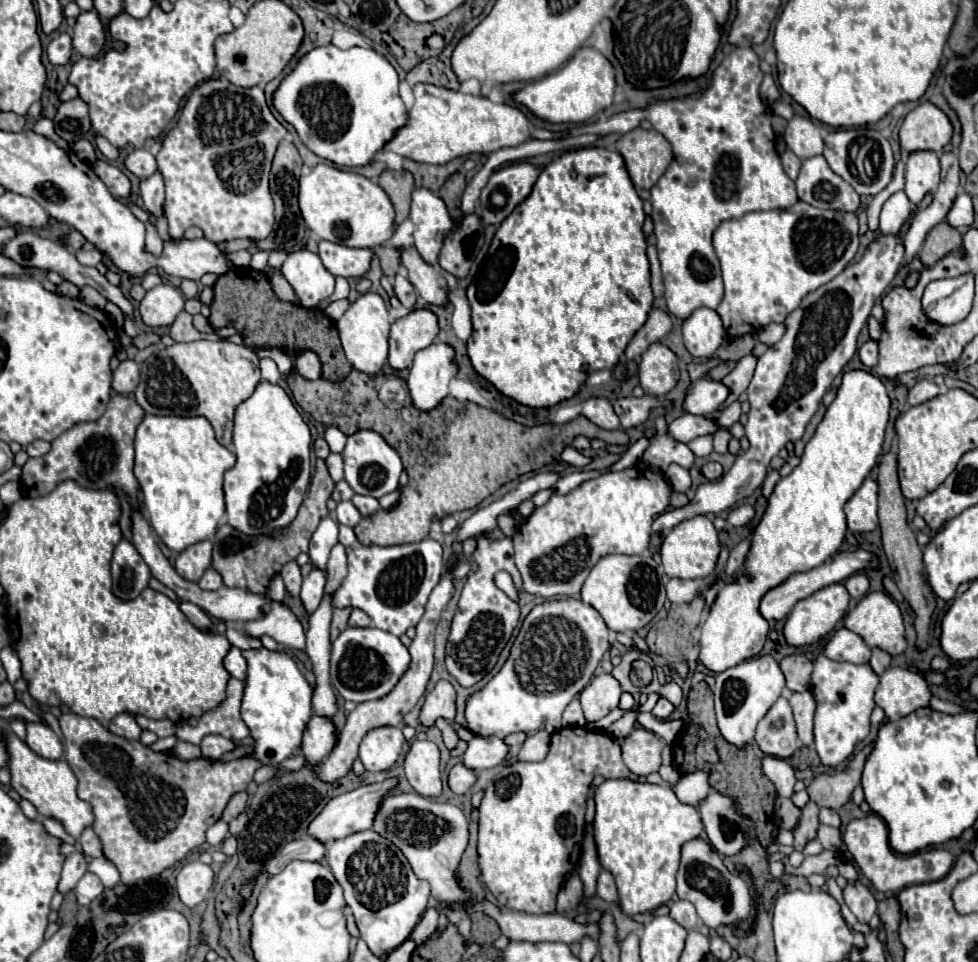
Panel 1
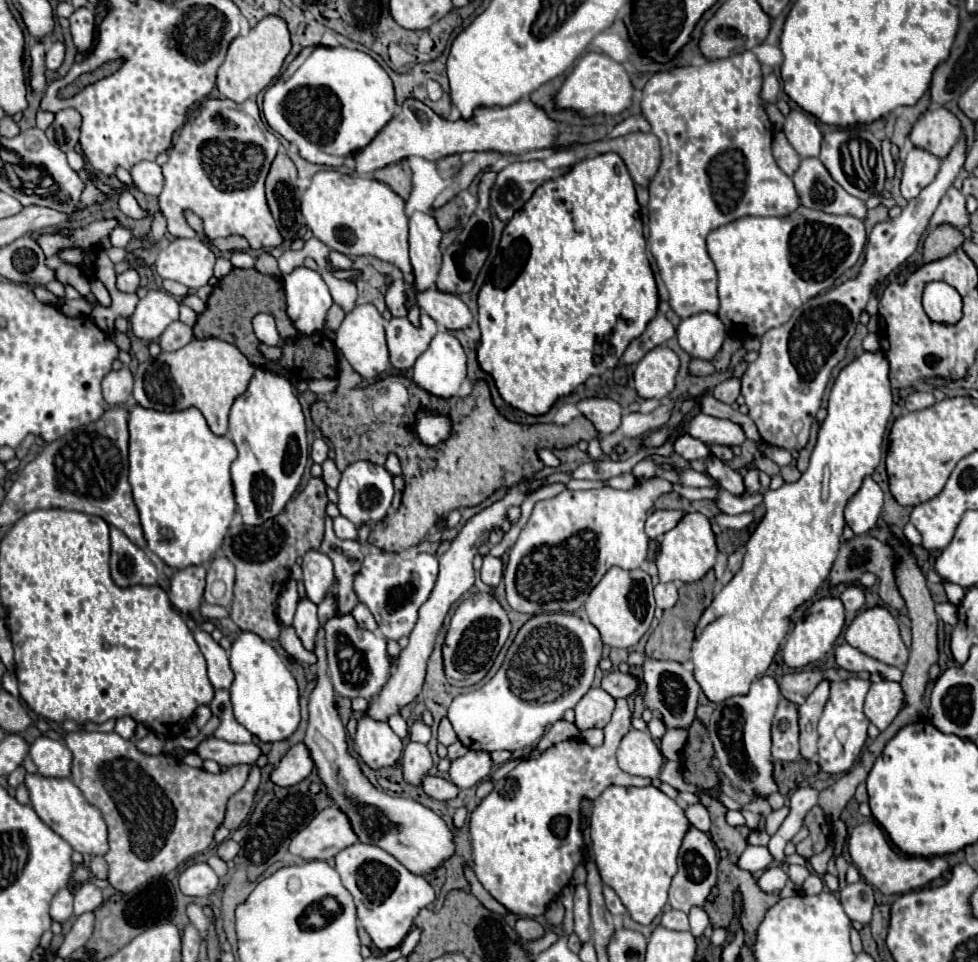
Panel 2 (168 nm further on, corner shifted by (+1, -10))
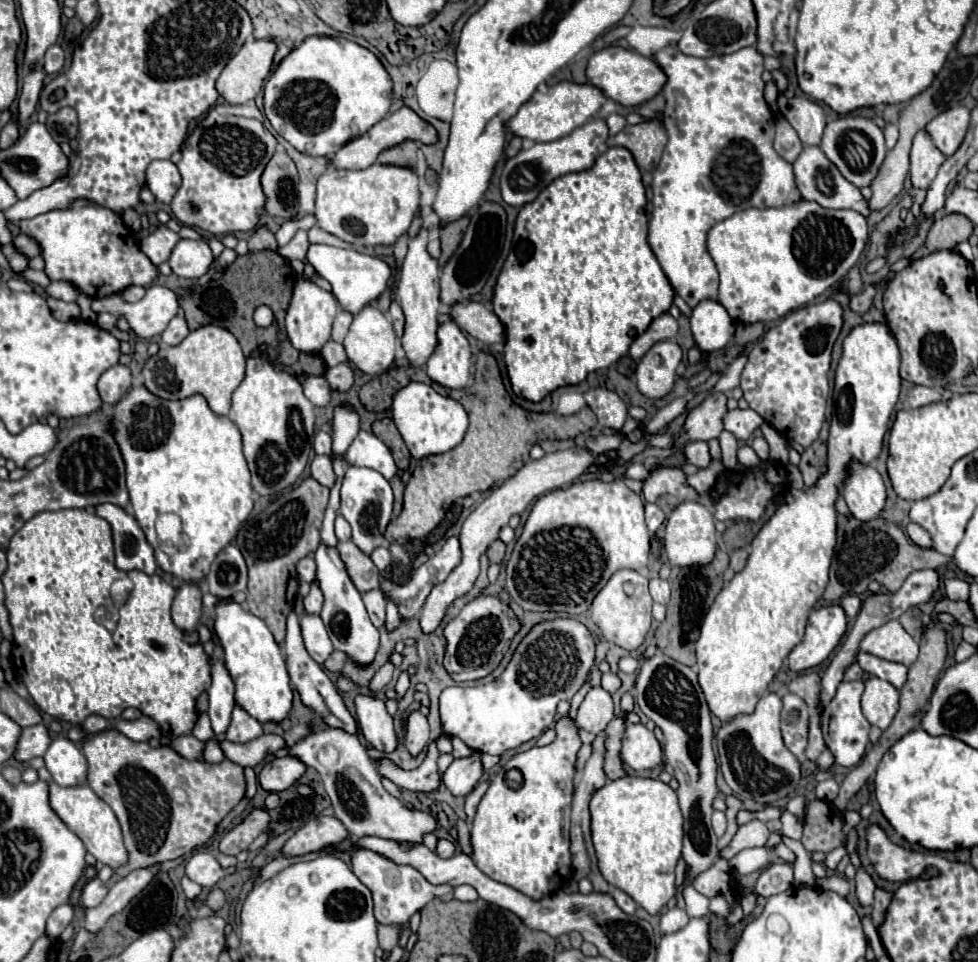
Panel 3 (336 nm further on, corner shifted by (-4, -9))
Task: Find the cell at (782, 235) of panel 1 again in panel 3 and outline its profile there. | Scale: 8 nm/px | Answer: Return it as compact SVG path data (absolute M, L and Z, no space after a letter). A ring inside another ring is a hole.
M801 200L787 208L747 208L727 220L717 222L707 234L707 250L719 270L719 302L739 324L773 322L787 312L801 308L837 284L859 260L867 244L867 220L855 210L829 210L817 202Z

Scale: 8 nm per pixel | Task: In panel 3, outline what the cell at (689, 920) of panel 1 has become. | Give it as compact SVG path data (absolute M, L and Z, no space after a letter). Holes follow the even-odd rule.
M681 908L667 910L667 912L661 916L661 932L663 932L663 934L677 932L677 930L681 930L683 926L687 926L687 922L689 922L689 916L687 916L685 910L681 910Z

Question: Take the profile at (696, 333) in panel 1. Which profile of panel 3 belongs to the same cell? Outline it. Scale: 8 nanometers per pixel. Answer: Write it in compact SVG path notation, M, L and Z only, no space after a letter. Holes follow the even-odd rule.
M715 300L699 302L691 312L689 324L693 340L703 352L725 348L735 332L733 320L729 318L727 310Z

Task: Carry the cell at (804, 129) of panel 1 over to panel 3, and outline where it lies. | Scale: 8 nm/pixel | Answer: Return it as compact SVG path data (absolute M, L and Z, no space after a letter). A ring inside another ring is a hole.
M781 96L777 104L805 146L821 144L821 136L825 128L825 112L817 102L805 96L795 96L791 100Z

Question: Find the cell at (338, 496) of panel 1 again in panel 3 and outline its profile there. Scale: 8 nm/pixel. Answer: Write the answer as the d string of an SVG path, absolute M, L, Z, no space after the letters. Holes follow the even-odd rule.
M315 456L313 462L310 464L311 476L327 486L327 488L333 488L335 486L335 472L333 471L333 465L329 456Z

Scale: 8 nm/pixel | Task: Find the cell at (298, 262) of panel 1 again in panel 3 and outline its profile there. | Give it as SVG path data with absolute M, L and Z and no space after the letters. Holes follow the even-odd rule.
M301 276L293 288L291 304L289 304L287 318L285 318L287 336L293 344L293 348L297 348L299 352L309 352L309 354L319 352L323 348L323 344L331 338L331 326L333 326L335 314L337 314L337 300L333 298L333 294L325 292L315 282Z

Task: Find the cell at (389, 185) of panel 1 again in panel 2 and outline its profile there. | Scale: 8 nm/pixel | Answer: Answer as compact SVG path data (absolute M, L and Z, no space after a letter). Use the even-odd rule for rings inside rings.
M402 159L400 163L382 167L380 171L374 171L374 177L382 183L386 183L388 187L392 187L400 197L408 199L410 191L412 191L412 173L408 167L408 161Z

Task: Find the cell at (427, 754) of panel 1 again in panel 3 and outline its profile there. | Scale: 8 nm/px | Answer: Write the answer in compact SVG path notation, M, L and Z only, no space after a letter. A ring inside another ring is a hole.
M413 712L407 718L405 728L405 746L411 756L419 756L429 744L429 724L421 712Z

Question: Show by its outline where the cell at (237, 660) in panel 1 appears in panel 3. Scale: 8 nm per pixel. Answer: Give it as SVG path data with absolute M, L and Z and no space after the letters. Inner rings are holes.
M213 662L211 678L213 678L213 684L209 688L207 714L211 718L211 728L215 730L215 734L223 734L229 726L231 710L235 708L235 700L233 700L235 686L223 662Z

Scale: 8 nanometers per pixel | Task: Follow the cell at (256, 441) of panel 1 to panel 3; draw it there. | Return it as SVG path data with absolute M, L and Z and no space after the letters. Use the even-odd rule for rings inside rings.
M247 358L247 374L233 392L229 418L243 436L243 454L251 470L251 486L259 496L289 488L305 470L313 436L313 404L303 396L295 376L275 370L267 358Z

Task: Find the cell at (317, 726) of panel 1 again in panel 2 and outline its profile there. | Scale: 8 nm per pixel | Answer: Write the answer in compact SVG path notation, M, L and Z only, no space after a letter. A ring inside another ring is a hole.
M298 743L286 751L286 755L280 759L280 763L272 769L270 781L278 787L290 787L300 783L310 775L314 769L314 763L310 759L310 753L304 743Z

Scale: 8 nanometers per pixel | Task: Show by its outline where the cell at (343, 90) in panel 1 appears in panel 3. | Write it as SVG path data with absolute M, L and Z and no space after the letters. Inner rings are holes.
M317 36L317 38L307 38L301 46L297 46L297 50L293 50L277 68L275 72L271 74L271 78L267 80L265 84L265 116L269 118L273 130L283 136L293 148L297 148L299 152L303 154L309 154L309 156L333 156L337 154L337 150L347 144L349 140L357 138L357 136L363 136L367 134L369 128L373 128L379 120L383 120L387 114L389 114L389 108L391 108L391 94L393 94L393 82L391 82L391 76L387 74L385 66L381 64L381 60L367 48L351 42L351 40L345 40L345 38L325 38L325 36Z

